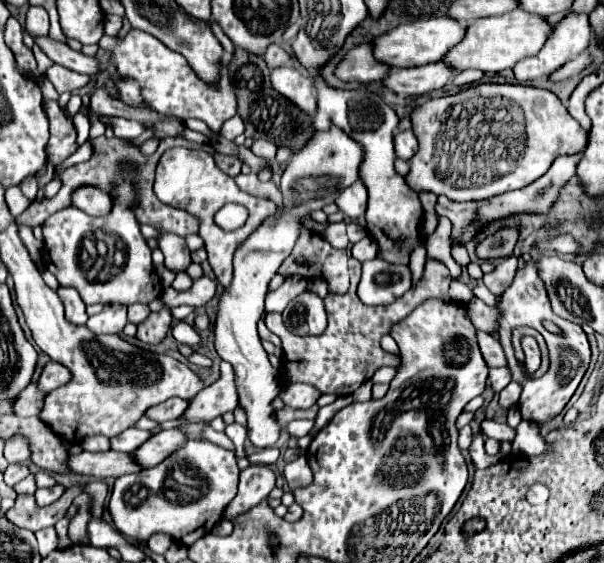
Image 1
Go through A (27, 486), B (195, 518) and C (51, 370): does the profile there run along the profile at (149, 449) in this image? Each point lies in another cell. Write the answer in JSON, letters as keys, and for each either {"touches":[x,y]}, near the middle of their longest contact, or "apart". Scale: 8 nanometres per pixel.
{"A":"apart","B":{"touches":[166,456]},"C":"apart"}

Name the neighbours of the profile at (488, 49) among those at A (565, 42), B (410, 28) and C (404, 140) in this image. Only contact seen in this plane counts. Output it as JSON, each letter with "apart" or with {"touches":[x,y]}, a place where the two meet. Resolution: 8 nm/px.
{"A":{"touches":[537,51]},"B":{"touches":[454,44]},"C":"apart"}

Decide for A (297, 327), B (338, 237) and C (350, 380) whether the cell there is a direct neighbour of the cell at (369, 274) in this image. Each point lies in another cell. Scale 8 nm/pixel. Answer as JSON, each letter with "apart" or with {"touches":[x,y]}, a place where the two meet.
{"A":"apart","B":"apart","C":{"touches":[378,304]}}

